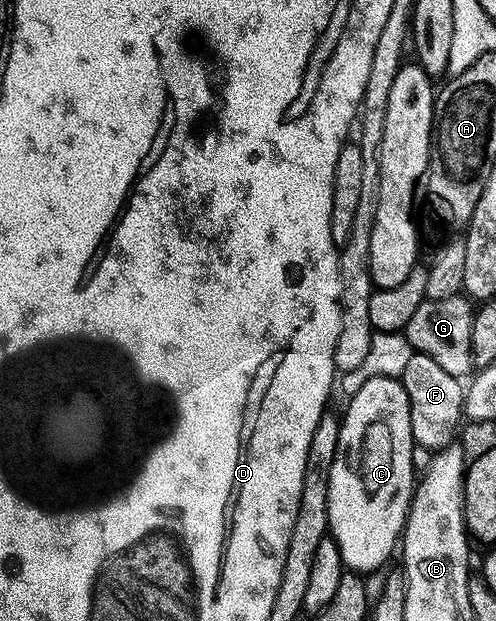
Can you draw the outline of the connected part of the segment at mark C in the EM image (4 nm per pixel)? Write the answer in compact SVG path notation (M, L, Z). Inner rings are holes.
M374 377L363 384L362 389L350 397L348 410L342 413L340 422L340 434L338 435L338 451L334 455L334 463L330 467L330 495L328 496L328 532L338 543L338 551L342 555L345 566L349 570L361 575L368 575L371 569L376 569L379 565L389 564L388 556L392 552L397 552L402 541L404 522L408 519L408 507L412 503L414 492L414 473L412 477L412 428L410 427L410 399L406 395L406 387L394 377Z

